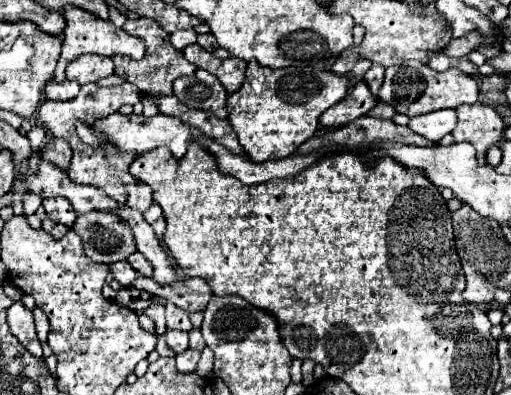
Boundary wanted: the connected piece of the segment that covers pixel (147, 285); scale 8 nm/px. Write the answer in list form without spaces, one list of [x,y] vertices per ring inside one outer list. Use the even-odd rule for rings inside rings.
[[[142,277],[142,279],[136,279],[136,283],[132,287],[136,287],[138,291],[148,291],[150,295],[164,297],[166,301],[182,307],[186,313],[206,309],[206,303],[208,303],[208,299],[212,295],[208,283],[204,279],[200,279],[200,277],[180,279],[174,285],[164,285],[164,287],[154,283],[154,279]]]

